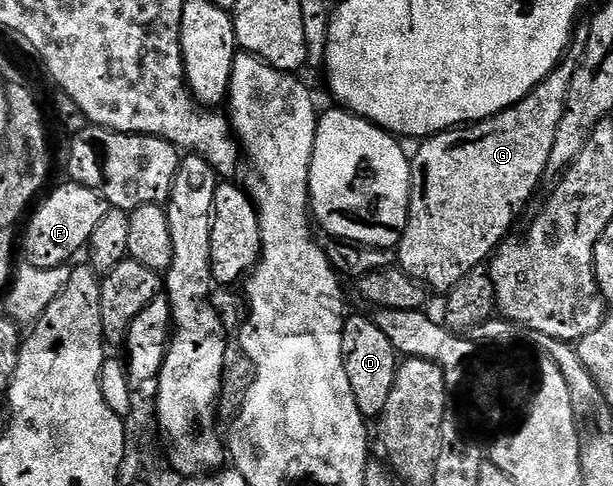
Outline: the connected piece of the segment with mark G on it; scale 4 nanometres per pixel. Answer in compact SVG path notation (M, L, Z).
M584 25L575 28L570 47L571 57L561 59L559 65L522 101L507 107L502 113L491 115L489 119L429 135L417 146L420 148L416 155L414 151L411 156L412 192L406 229L398 248L399 270L405 271L433 292L447 293L454 285L458 285L458 281L462 281L462 277L466 277L466 273L481 266L509 238L508 230L516 214L531 201L540 182L546 179L545 171L555 143L555 133L558 132L559 122L566 109L567 90L570 89L577 61L583 57L588 32L589 28Z

